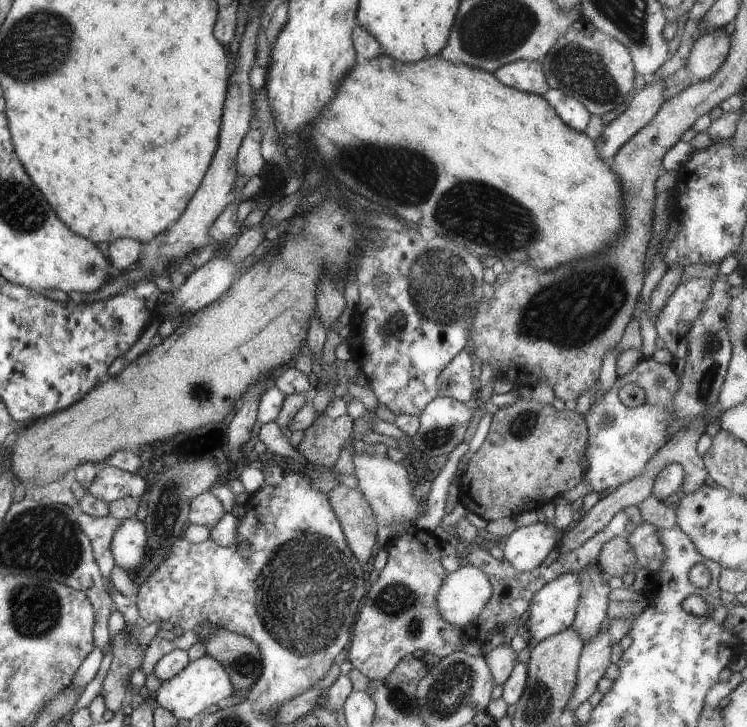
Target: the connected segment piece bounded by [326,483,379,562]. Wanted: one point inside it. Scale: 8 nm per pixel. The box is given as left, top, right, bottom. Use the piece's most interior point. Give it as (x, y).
(358, 523)

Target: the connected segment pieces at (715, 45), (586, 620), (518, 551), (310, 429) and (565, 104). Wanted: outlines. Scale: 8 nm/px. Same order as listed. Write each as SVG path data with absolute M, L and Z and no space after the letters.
M715 29L712 32L698 36L693 41L684 64L685 70L687 70L691 76L691 83L699 80L707 80L711 74L715 74L717 68L719 68L726 59L729 48L731 48L731 36L726 29Z
M593 559L577 571L577 580L581 592L571 628L577 632L577 636L581 636L583 642L587 642L599 632L606 619L609 577L600 570L596 559Z
M537 521L525 527L515 527L501 544L504 559L519 572L529 572L546 559L549 551L561 539L561 532L549 521Z
M322 412L304 430L296 450L307 462L333 469L341 446L351 432L352 418L348 415L332 418Z
M553 88L547 89L542 97L553 107L555 114L565 126L569 126L577 132L584 132L590 114L581 102L567 97L563 92Z

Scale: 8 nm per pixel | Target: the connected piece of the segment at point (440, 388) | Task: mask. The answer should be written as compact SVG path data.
M467 346L452 358L437 375L437 394L466 404L474 404L477 384L471 376L471 359Z

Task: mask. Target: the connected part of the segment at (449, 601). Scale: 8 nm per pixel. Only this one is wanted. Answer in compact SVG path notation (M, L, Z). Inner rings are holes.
M466 564L445 573L435 596L435 604L445 622L460 627L479 616L489 596L491 586L487 577L475 566Z

